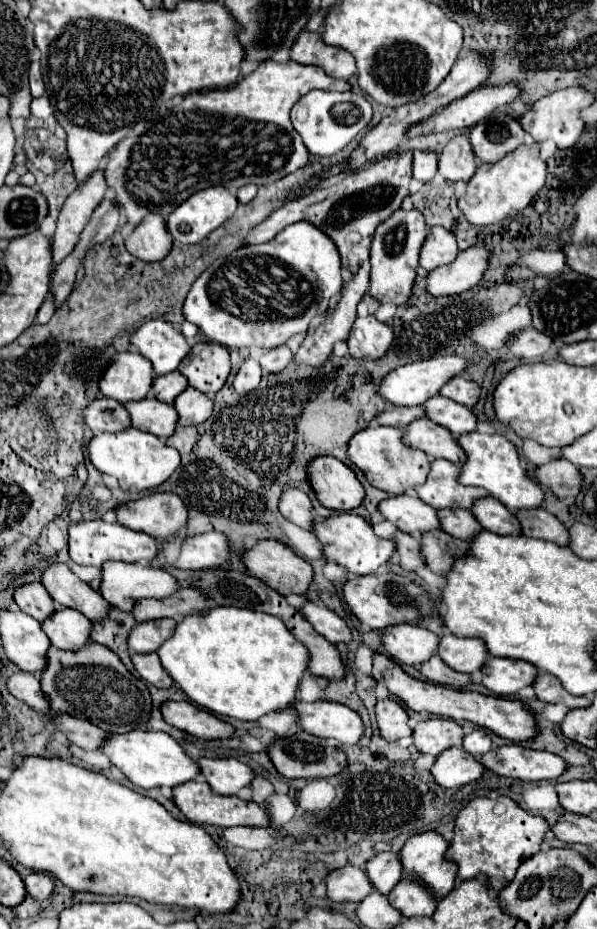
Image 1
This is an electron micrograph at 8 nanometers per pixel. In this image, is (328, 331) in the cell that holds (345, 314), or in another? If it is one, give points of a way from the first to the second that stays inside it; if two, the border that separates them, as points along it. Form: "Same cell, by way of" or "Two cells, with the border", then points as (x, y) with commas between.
Same cell, by way of (336, 325)

